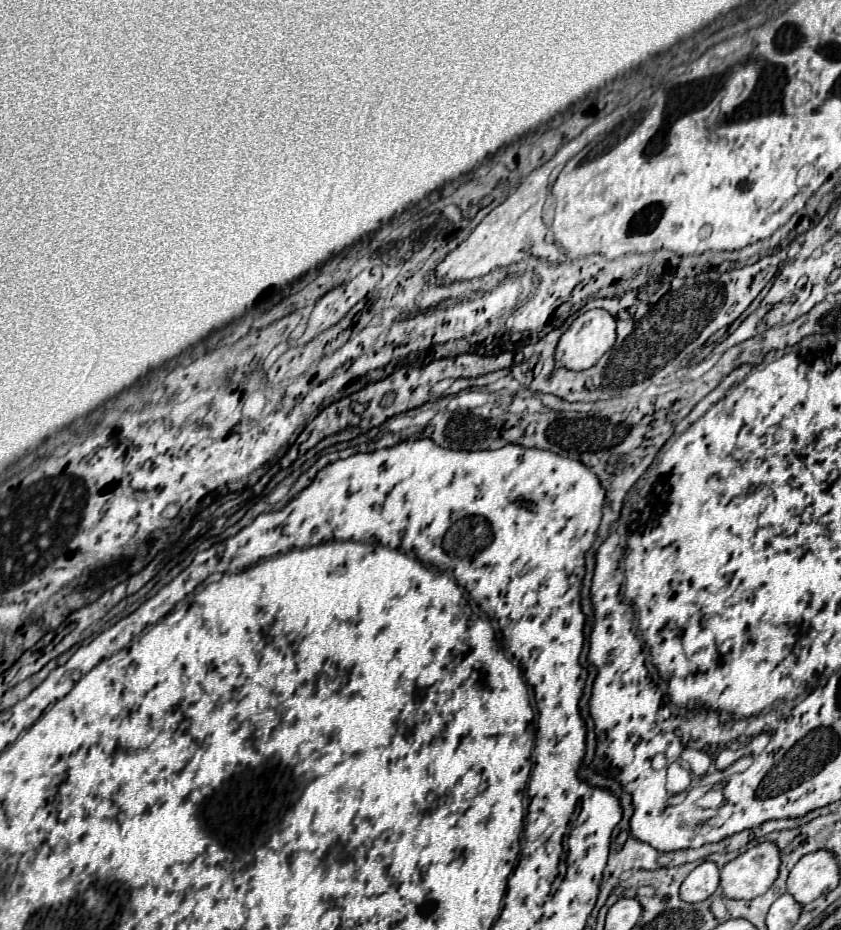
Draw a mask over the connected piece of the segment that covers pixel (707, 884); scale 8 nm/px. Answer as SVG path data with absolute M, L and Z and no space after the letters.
M702 862L696 866L680 888L680 896L686 902L702 902L718 890L720 868L714 862Z

